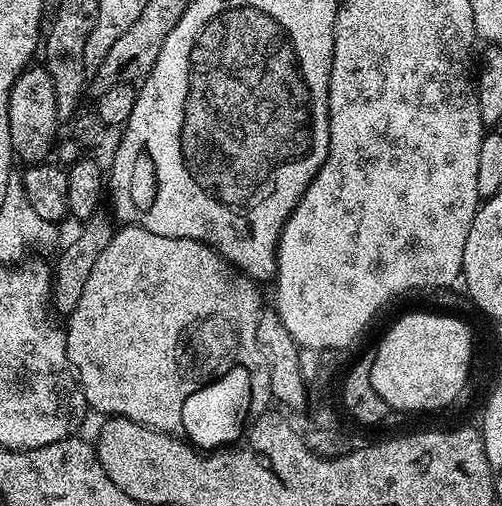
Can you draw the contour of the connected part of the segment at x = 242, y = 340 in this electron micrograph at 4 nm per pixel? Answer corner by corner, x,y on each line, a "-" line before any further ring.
140,225
133,226
119,226
115,230
112,241
108,241
104,253
100,253
96,265
92,265
92,273
88,273
88,281
84,285
84,293
80,293
76,309
68,316
67,323
70,324
65,324
64,327
66,352
70,358
70,365
74,368
78,385
86,398
86,406
91,412
99,411
102,417
136,421
140,425
148,425
157,431
175,435
203,453
229,448
241,440
238,438
245,431
247,434
253,428
259,417
267,414
269,407
266,406
272,403
268,356
258,345
258,318
264,310
262,295
258,292
259,284
232,266
209,243
201,243
195,239
160,237
160,233
152,233

